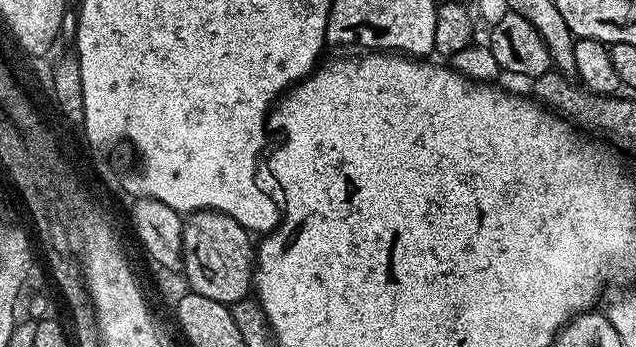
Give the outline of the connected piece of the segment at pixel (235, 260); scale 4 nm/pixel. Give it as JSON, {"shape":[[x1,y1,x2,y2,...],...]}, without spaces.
{"shape":[[200,210,186,219,183,227,182,277,187,277,190,293,209,296,209,300,236,304,247,293,252,293,257,278,257,250,251,247,252,235,233,216,220,214,218,210]]}

